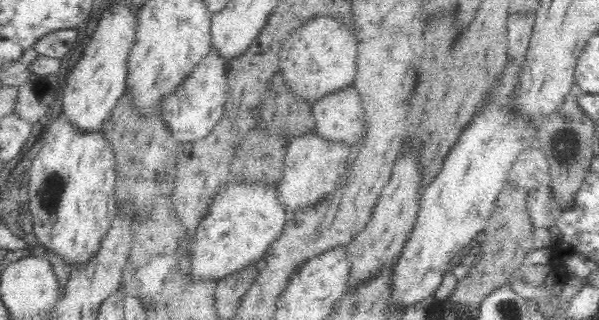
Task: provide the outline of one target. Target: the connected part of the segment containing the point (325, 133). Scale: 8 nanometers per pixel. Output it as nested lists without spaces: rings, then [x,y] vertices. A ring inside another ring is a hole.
[[[348,86],[340,92],[320,98],[312,106],[315,133],[331,142],[342,142],[351,148],[365,134],[362,98],[356,88]]]

